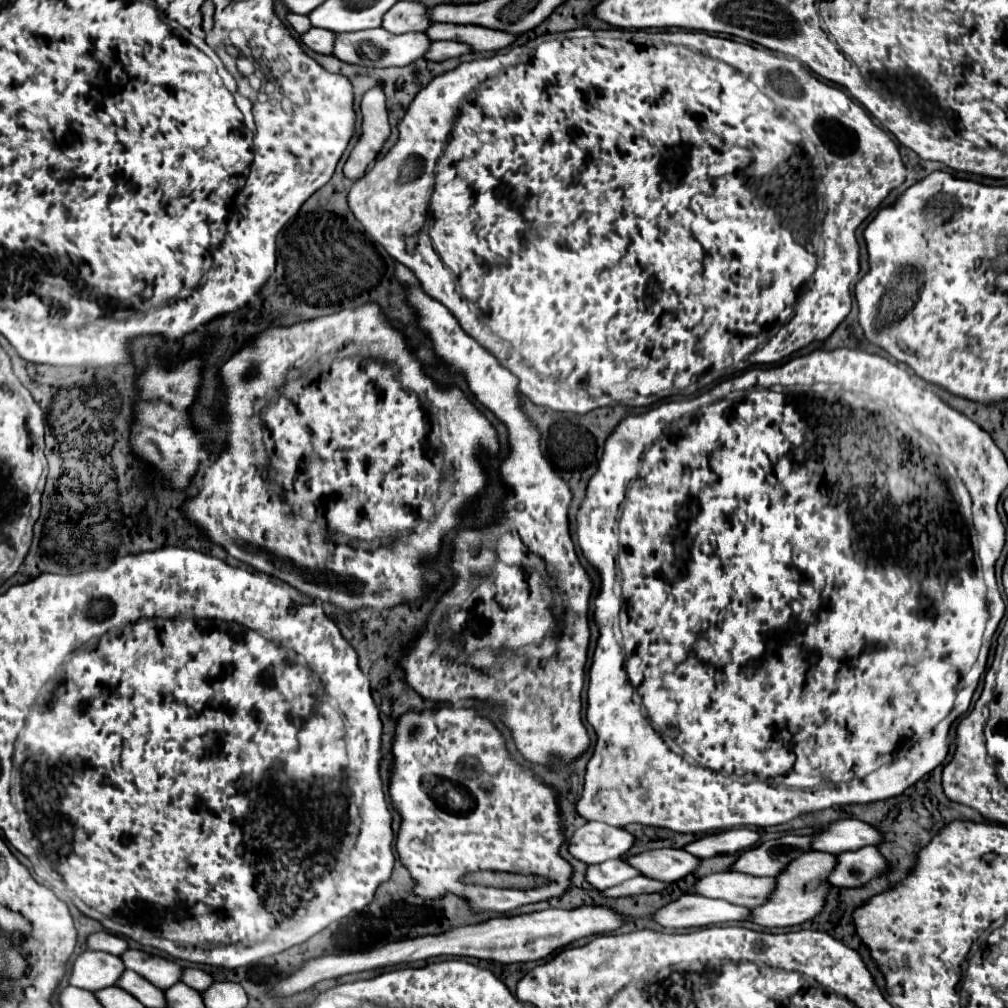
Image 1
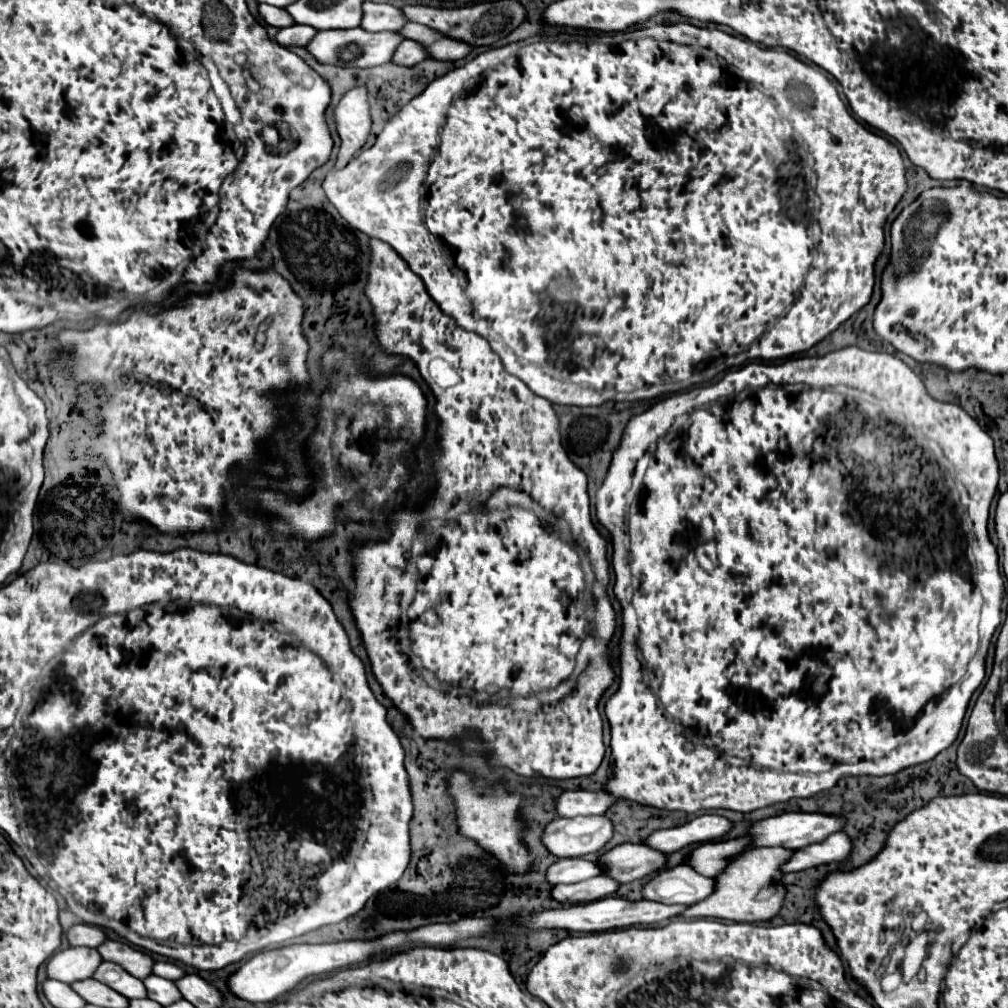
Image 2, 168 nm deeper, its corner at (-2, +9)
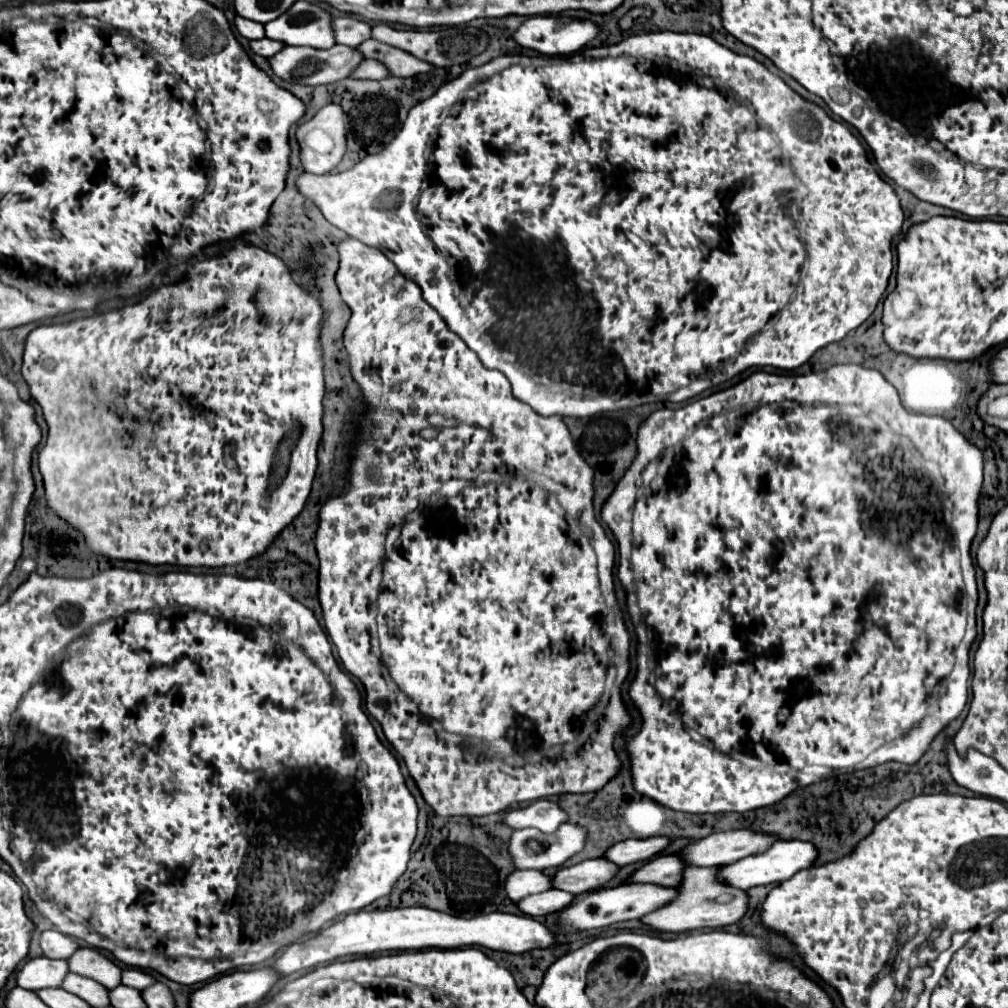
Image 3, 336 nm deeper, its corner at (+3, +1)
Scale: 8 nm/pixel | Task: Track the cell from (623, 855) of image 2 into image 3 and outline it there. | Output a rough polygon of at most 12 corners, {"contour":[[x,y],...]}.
{"contour":[[590,859],[554,873],[552,889],[572,895],[606,885],[616,865]]}

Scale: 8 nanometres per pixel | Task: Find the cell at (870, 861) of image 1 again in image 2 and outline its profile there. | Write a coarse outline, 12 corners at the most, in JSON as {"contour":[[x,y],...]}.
{"contour":[[841,831],[813,847],[799,849],[785,873],[841,863],[853,843]]}

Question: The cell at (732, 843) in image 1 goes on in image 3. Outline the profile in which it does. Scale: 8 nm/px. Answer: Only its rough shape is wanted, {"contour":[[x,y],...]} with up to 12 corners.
{"contour":[[668,837],[626,839],[606,853],[614,865],[652,859],[668,847]]}

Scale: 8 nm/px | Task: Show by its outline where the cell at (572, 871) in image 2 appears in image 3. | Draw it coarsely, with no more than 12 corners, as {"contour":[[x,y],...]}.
{"contour":[[512,871],[506,895],[520,901],[526,895],[550,889],[542,871]]}

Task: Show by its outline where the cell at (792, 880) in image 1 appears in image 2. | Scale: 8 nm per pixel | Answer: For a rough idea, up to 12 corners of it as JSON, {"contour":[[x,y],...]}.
{"contour":[[757,847],[717,875],[683,917],[769,921],[795,849]]}

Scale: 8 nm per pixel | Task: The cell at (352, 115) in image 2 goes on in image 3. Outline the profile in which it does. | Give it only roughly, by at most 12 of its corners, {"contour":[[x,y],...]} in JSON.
{"contour":[[322,107],[298,125],[300,163],[330,173],[346,153],[344,111]]}

